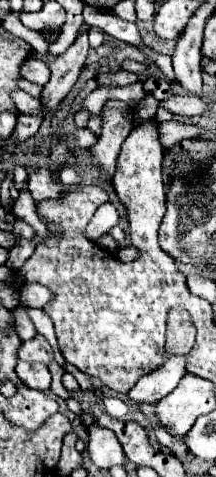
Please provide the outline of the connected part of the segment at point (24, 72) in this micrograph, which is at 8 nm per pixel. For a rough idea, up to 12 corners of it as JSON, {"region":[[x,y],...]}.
{"region":[[29,57],[21,65],[21,77],[45,85],[51,77],[45,61]]}

